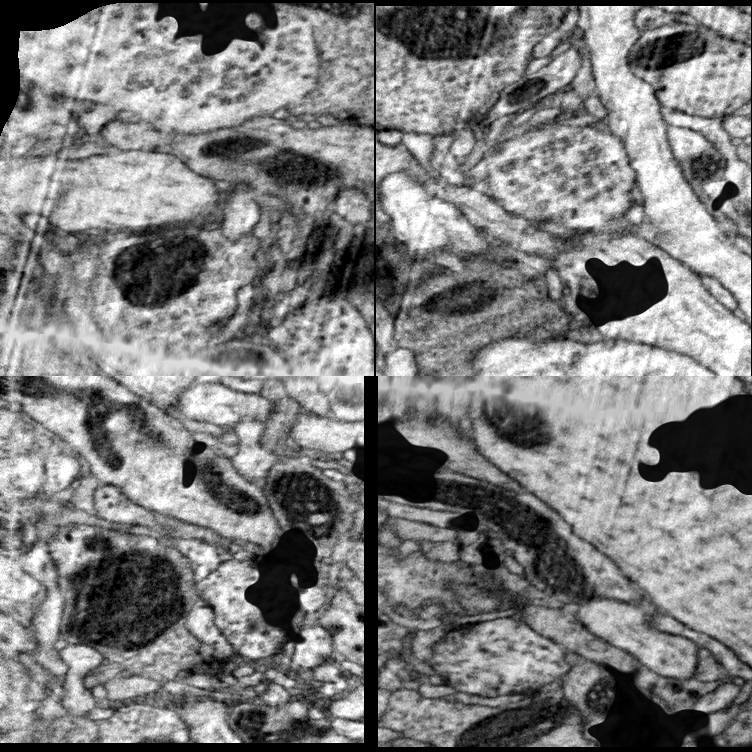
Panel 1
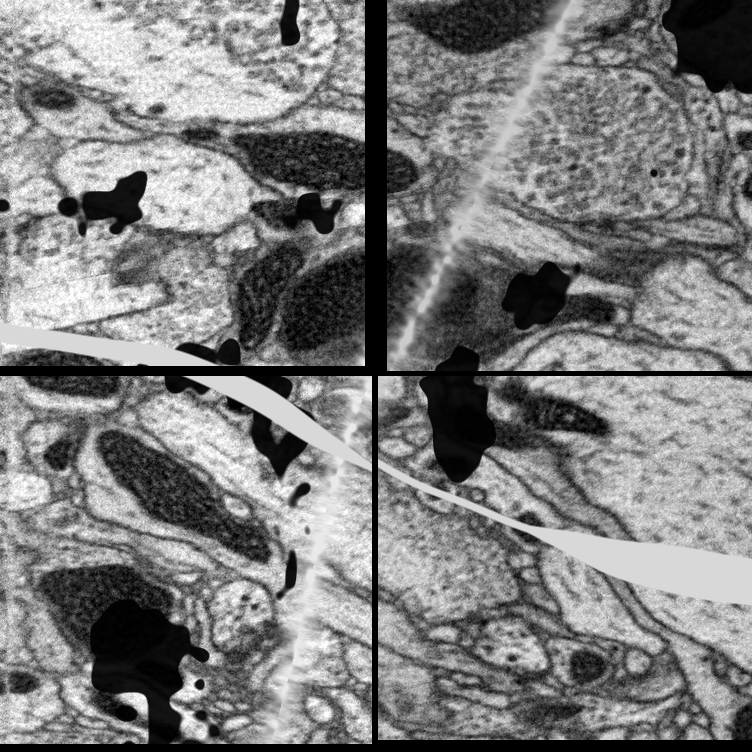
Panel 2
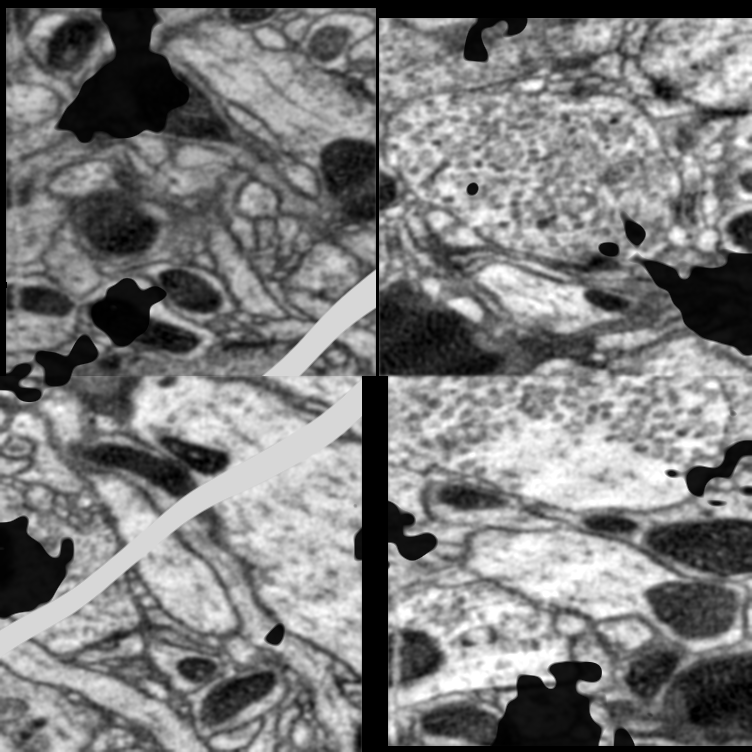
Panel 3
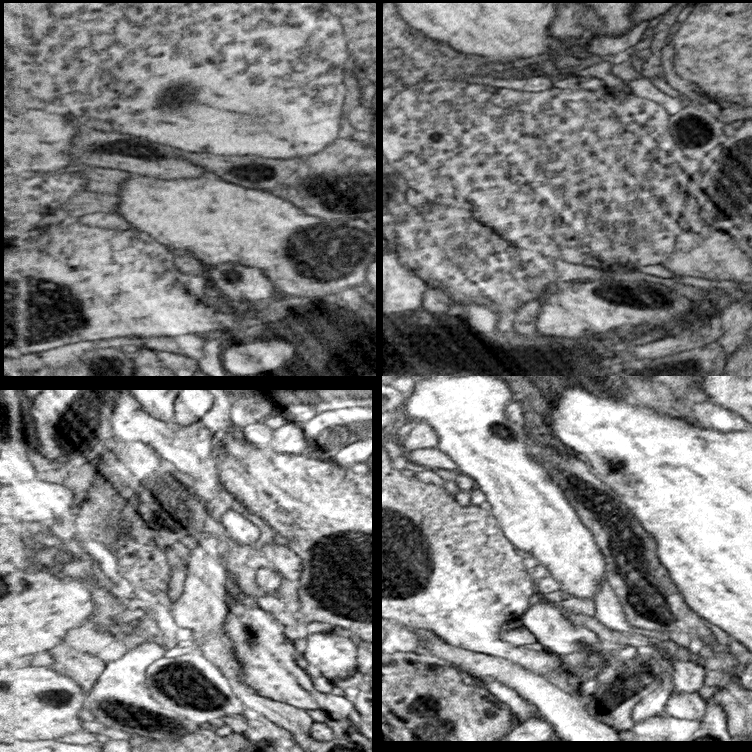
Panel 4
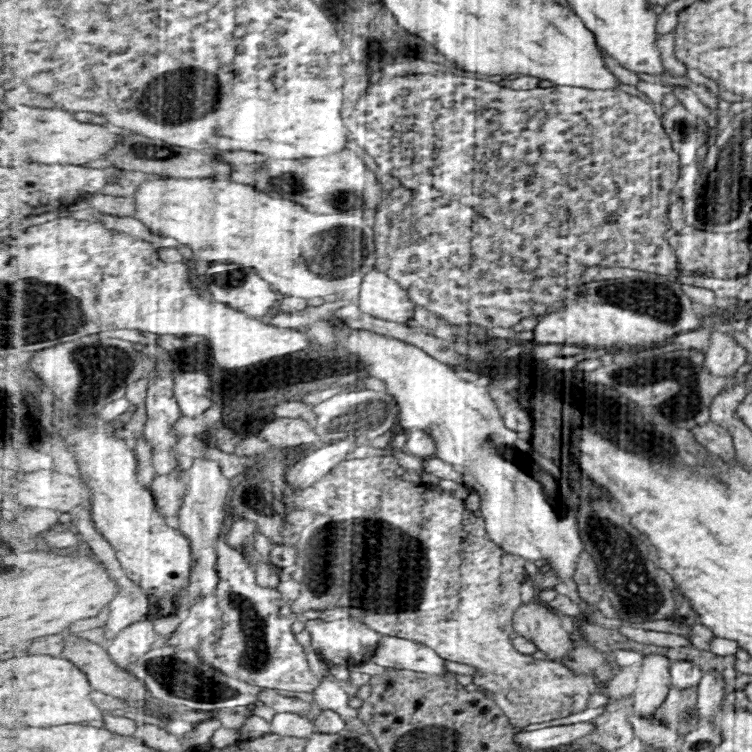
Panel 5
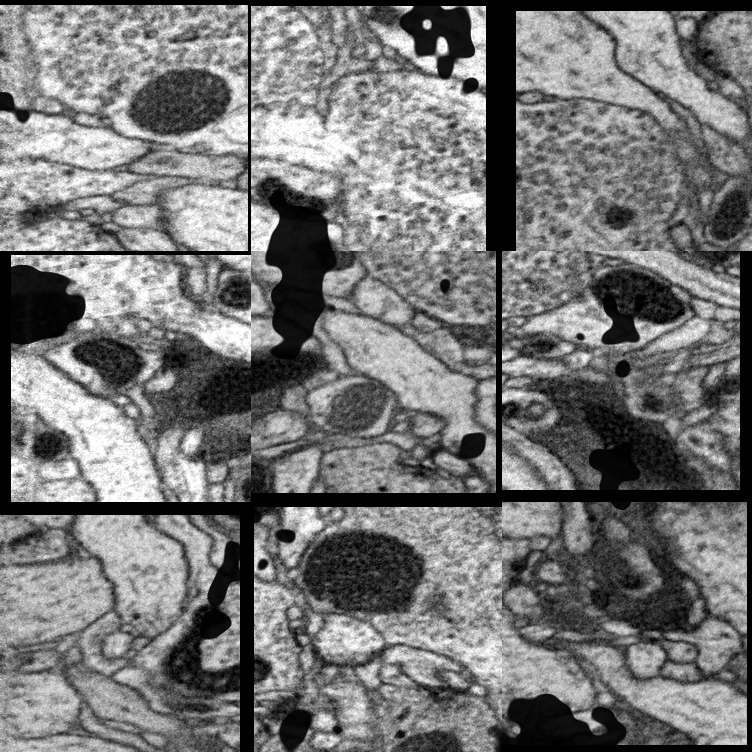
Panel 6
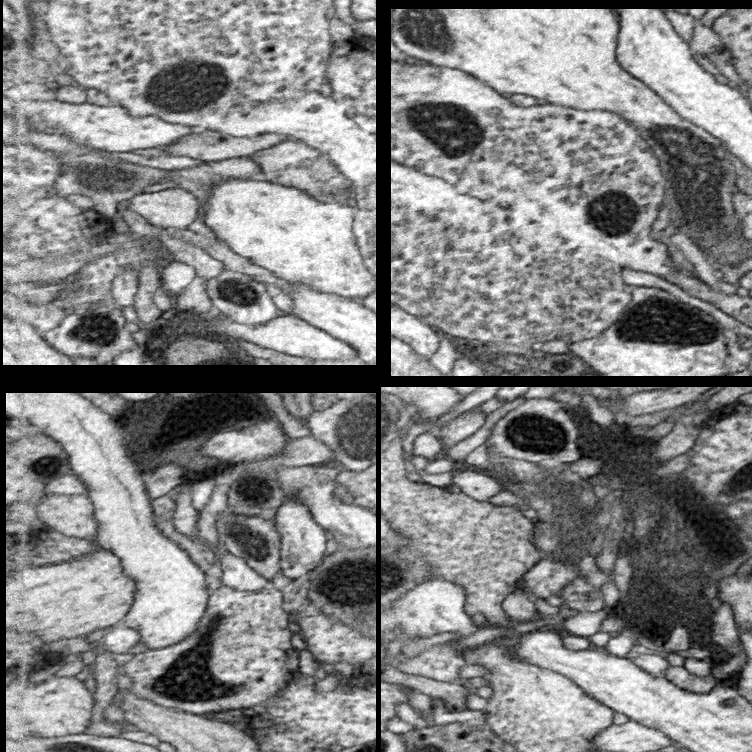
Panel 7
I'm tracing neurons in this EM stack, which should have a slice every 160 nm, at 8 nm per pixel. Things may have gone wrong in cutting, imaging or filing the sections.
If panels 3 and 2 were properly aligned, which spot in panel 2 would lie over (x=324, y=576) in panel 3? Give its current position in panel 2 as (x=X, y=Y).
(x=722, y=523)

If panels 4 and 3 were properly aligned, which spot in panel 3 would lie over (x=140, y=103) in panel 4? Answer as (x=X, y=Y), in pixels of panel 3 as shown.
(x=519, y=461)

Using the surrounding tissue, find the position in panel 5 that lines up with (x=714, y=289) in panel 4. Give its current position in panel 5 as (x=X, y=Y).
(x=707, y=287)

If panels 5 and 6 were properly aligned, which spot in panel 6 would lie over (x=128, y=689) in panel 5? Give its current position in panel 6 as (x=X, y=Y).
(x=116, y=702)

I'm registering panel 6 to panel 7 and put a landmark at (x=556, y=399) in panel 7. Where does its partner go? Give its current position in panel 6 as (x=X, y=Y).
(x=540, y=378)

